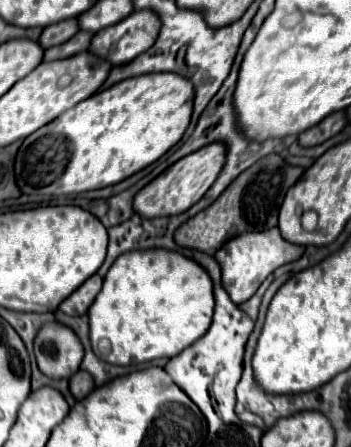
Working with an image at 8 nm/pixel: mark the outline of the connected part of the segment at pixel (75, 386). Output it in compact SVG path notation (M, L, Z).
M78 370L72 378L70 378L70 392L74 396L74 400L82 400L84 396L88 396L94 390L94 380L88 372Z

